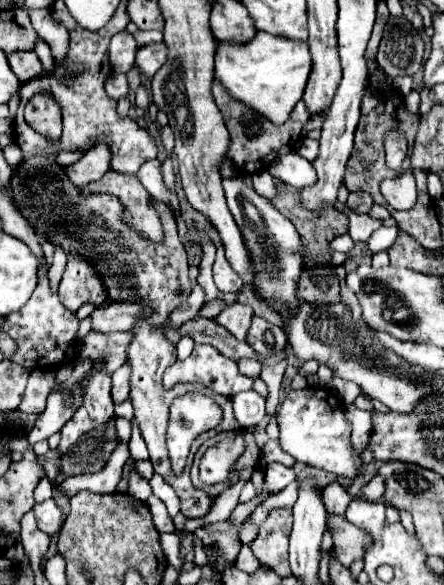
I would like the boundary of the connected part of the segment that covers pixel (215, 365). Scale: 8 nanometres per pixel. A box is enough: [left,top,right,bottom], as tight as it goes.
[162,344,252,396]

